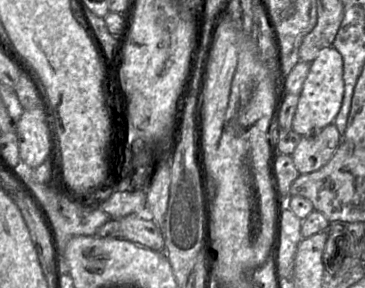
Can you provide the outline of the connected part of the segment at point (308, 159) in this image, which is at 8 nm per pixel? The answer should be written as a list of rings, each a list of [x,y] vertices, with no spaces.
[[[332,123],[315,136],[301,137],[291,157],[299,174],[308,174],[325,166],[338,146],[342,135]]]

